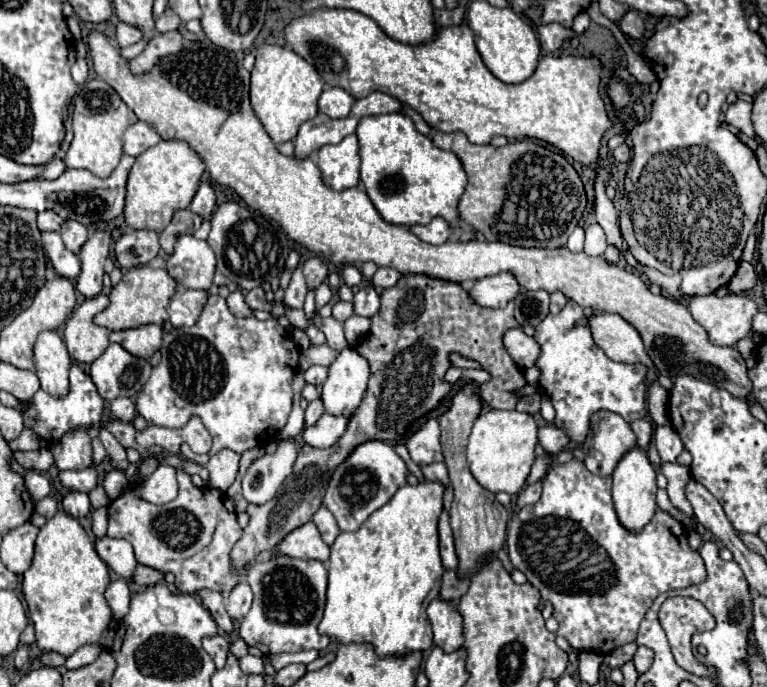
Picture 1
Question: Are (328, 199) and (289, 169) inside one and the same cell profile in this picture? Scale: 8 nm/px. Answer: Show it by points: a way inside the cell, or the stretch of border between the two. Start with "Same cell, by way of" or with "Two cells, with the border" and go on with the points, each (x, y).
Same cell, by way of (305, 190)

